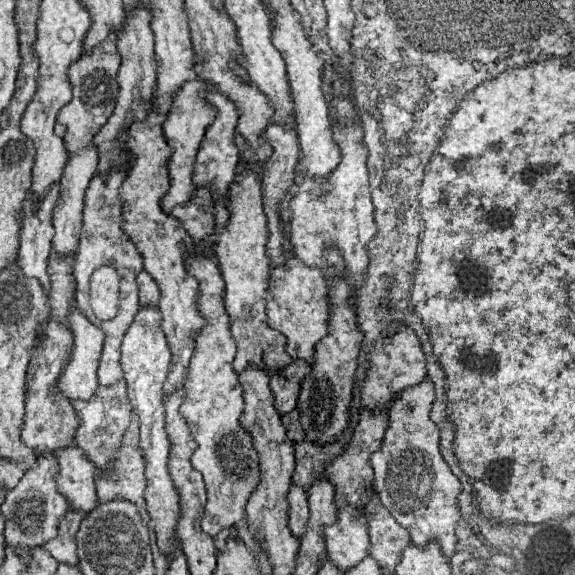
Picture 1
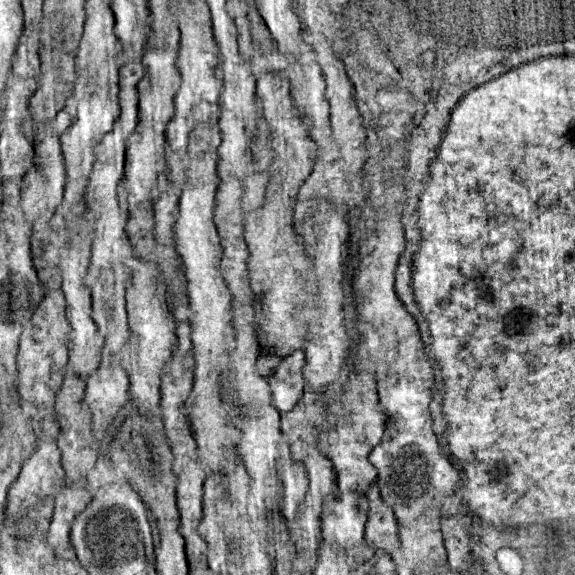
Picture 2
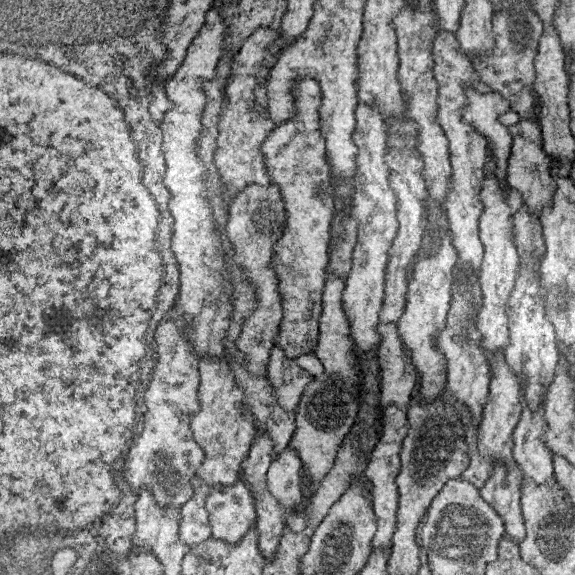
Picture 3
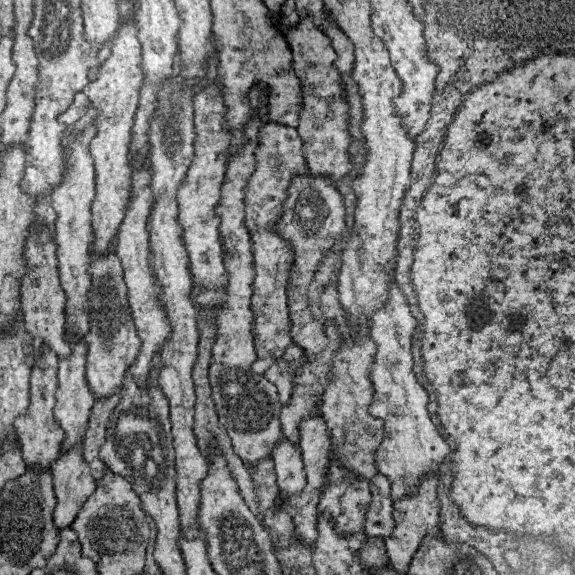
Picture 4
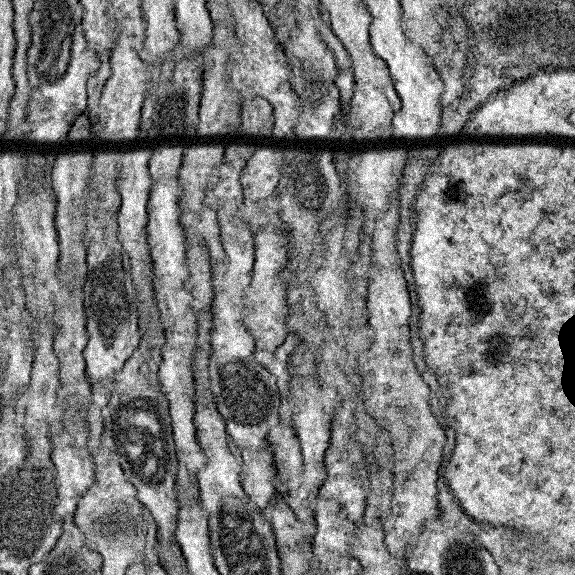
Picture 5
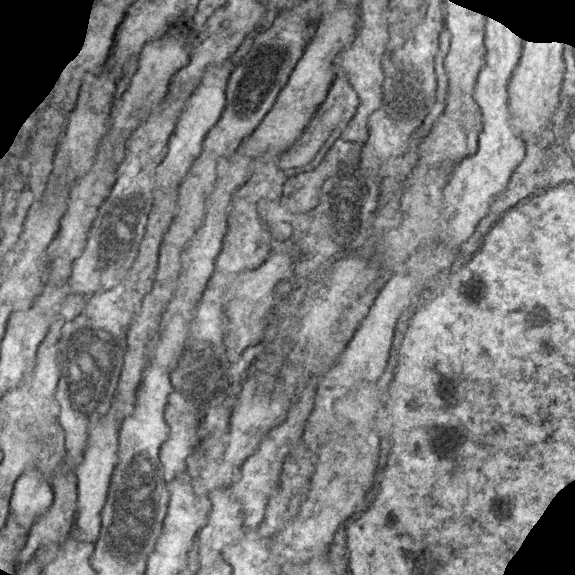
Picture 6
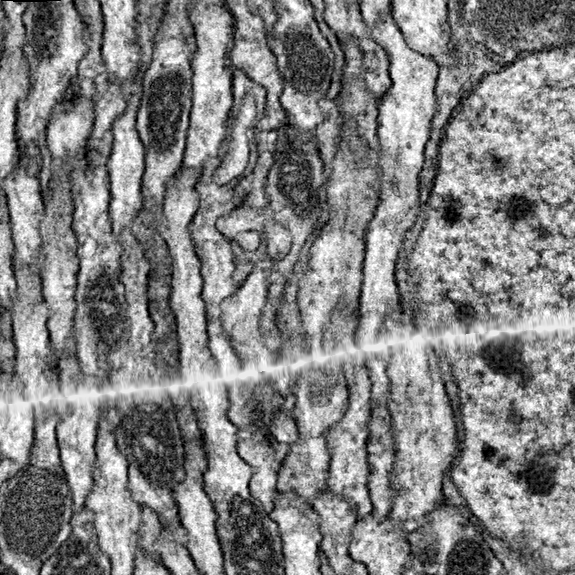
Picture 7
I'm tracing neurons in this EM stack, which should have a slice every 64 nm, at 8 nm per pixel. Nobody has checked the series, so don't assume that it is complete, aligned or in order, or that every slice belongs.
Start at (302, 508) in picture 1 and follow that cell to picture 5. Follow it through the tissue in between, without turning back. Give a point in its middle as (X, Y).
(289, 452)

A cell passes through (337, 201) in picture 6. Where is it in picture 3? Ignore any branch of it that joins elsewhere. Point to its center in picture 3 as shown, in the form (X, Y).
(256, 218)

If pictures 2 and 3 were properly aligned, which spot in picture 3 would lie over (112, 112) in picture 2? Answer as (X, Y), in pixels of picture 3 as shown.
(462, 112)

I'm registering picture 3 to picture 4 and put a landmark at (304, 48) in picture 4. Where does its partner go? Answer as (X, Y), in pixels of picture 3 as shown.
(270, 48)

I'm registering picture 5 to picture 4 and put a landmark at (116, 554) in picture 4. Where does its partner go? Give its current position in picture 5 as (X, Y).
(116, 549)

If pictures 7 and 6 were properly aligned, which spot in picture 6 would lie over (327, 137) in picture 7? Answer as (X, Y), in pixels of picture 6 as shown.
(395, 171)

